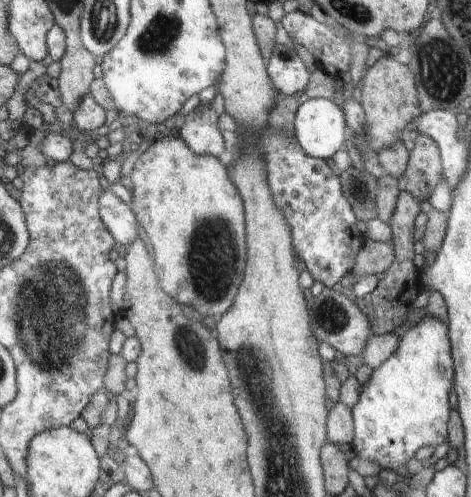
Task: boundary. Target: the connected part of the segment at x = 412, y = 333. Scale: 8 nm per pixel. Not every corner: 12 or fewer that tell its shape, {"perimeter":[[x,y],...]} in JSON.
{"perimeter":[[398,330],[352,409],[355,455],[390,469],[448,441],[451,348]]}

